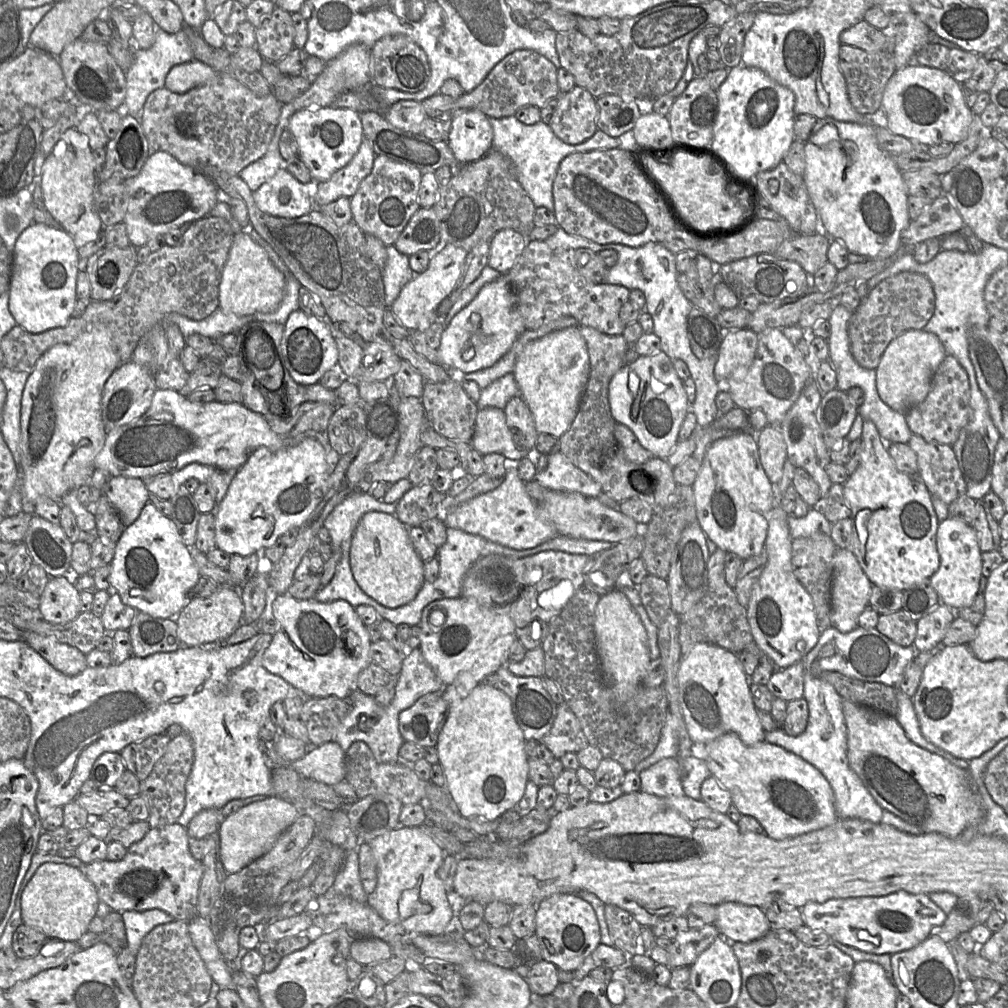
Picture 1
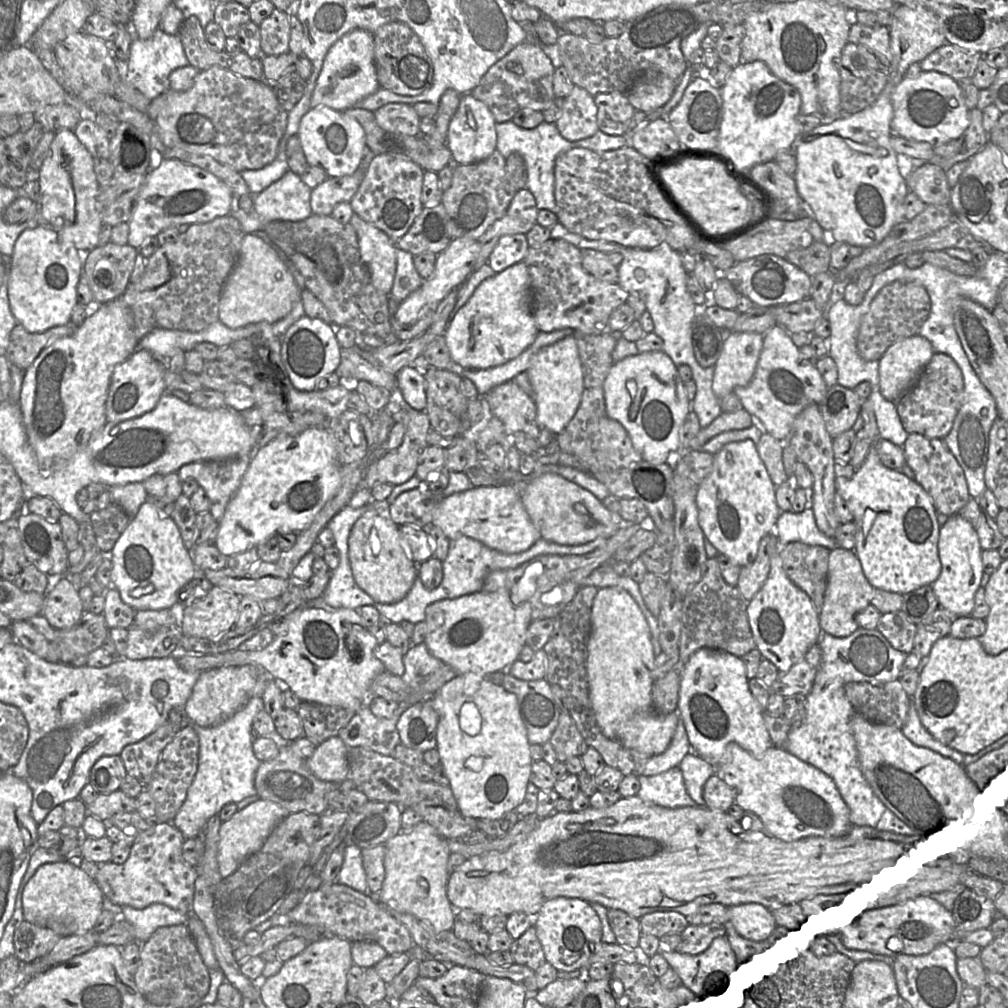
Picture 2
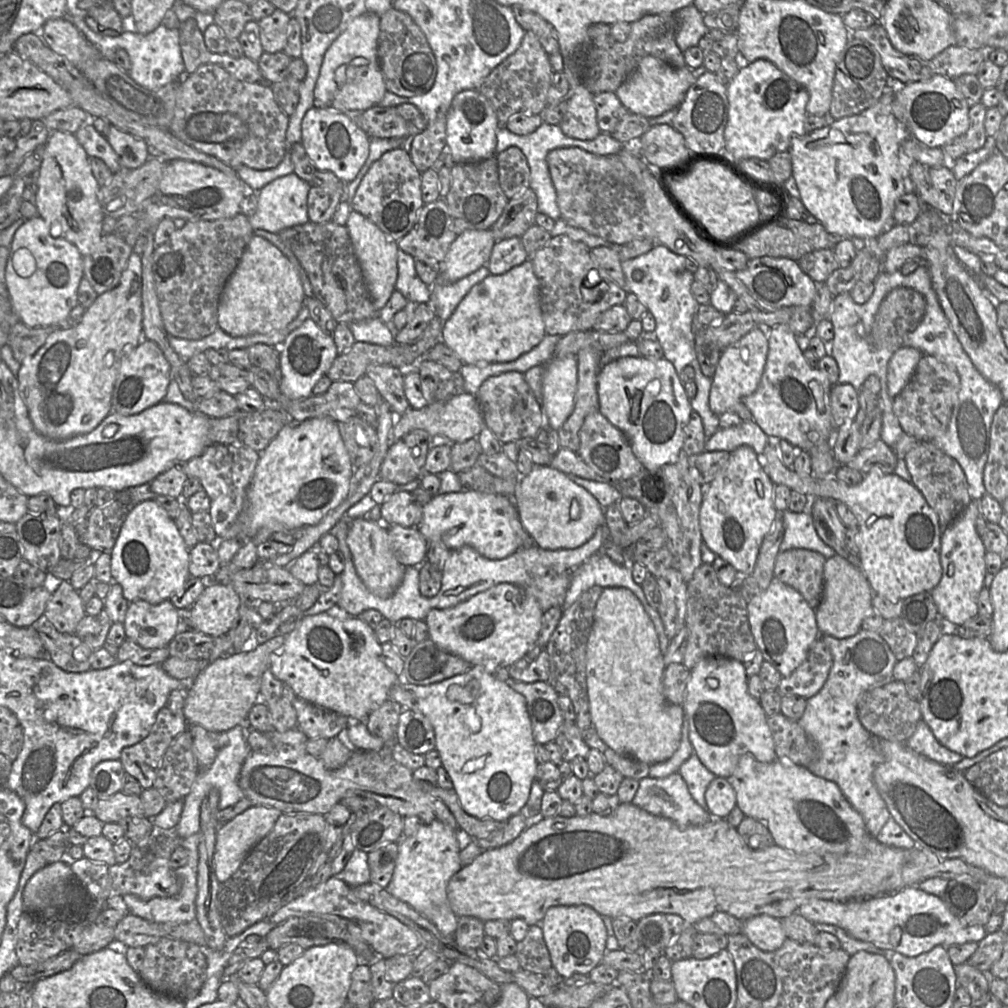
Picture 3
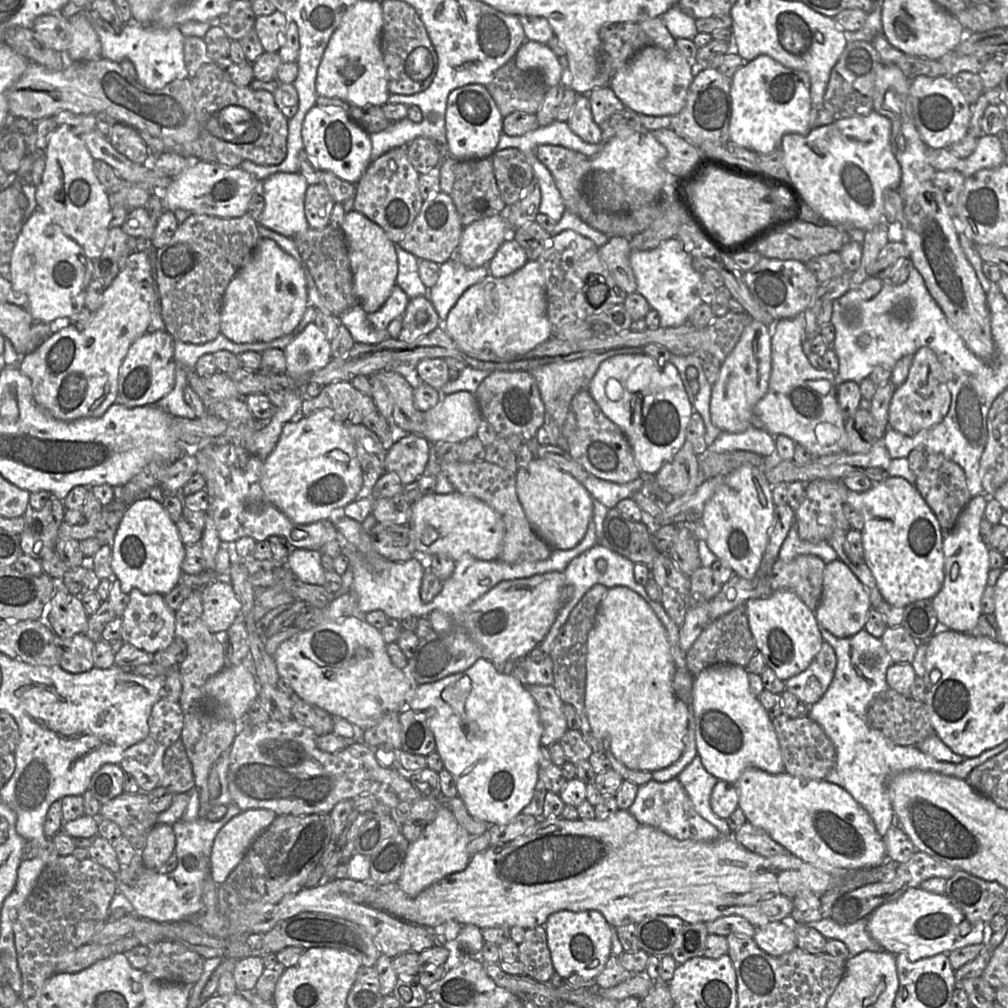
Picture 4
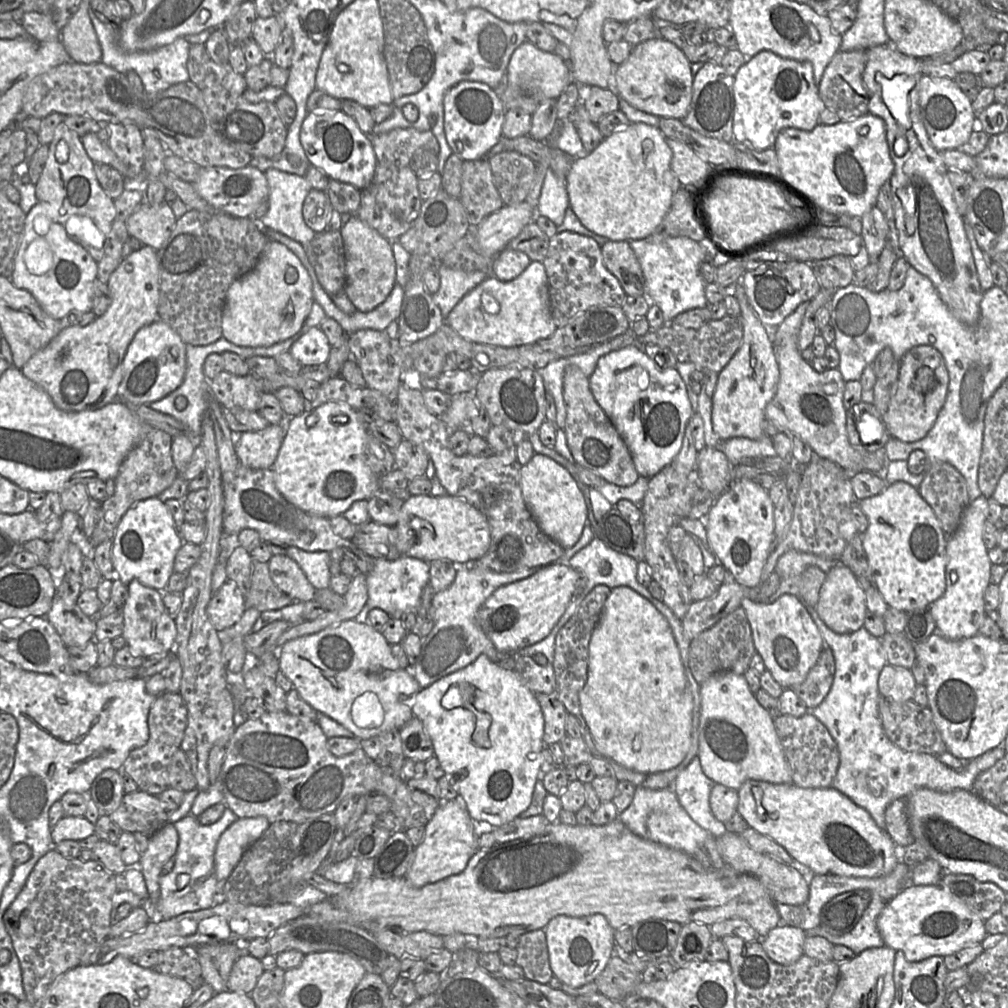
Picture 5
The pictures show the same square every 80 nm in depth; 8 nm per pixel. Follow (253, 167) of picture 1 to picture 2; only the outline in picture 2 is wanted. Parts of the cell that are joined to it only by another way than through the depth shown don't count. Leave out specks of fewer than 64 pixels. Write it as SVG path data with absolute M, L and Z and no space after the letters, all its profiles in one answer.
M280 141L277 155L271 163L261 169L247 169L239 173L246 182L251 195L257 195L270 184L280 179L287 170L286 144L284 144L284 141Z

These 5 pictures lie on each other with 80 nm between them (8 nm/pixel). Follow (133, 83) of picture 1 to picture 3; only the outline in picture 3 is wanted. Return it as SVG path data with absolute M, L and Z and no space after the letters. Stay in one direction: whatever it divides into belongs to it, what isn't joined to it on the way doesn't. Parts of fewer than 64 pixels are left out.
M72 1L70 14L64 18L71 19L85 37L99 49L102 57L114 60L114 54L118 49L126 50L131 61L131 69L128 74L141 86L149 90L157 90L179 79L186 72L180 49L179 29L169 29L161 23L148 34L124 31L118 36L108 36L97 33L87 26L85 21L85 14L87 12L88 10L76 8Z

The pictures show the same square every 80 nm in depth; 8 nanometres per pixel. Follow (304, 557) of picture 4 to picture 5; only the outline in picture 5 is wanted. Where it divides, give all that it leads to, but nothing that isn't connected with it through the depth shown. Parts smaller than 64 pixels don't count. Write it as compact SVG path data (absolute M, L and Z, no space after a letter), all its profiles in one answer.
M288 546L286 555L298 564L316 590L329 588L331 579L329 563L332 560L329 552L307 552L294 546Z

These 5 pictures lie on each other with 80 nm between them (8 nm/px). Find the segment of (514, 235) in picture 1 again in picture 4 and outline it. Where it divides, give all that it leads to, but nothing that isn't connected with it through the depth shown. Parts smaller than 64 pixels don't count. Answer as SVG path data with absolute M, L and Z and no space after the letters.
M508 237L498 248L487 267L490 275L503 278L521 269L527 262L524 249L512 237Z

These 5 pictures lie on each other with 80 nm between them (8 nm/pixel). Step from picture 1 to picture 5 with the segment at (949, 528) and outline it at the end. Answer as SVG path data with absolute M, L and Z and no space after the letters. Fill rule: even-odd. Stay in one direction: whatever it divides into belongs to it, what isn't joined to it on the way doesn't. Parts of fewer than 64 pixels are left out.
M983 495L970 502L957 530L952 535L947 535L946 589L944 594L929 606L929 610L935 620L936 631L950 640L961 640L977 635L986 615L984 593L990 584L992 566L983 540L983 526L988 505L989 499ZM953 571L958 575L956 582L951 580L950 574Z

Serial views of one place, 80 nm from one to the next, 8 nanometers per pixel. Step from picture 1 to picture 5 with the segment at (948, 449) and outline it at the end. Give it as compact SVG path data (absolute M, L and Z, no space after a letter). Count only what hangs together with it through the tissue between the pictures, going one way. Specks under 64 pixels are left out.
M916 449L907 459L908 470L912 474L925 472L924 478L917 488L921 497L929 504L940 522L946 535L952 535L958 528L961 518L970 504L967 483L963 475L948 462L935 462L929 464L925 452Z

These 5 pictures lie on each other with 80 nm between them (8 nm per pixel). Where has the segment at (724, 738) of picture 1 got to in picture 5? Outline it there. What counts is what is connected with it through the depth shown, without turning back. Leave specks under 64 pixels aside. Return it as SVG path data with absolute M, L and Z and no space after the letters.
M747 780L737 792L739 795L737 811L748 825L785 848L795 861L792 866L805 876L833 874L876 878L891 873L898 864L895 855L896 844L886 830L877 826L869 812L834 787L811 789L798 787L794 783L772 784Z

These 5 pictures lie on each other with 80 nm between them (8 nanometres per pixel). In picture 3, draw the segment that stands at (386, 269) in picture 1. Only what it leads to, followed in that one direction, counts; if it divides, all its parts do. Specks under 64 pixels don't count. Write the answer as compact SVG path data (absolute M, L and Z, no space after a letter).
M398 249L397 268L395 289L409 302L428 303L430 299L430 287L418 277L415 269L415 259L410 254Z

